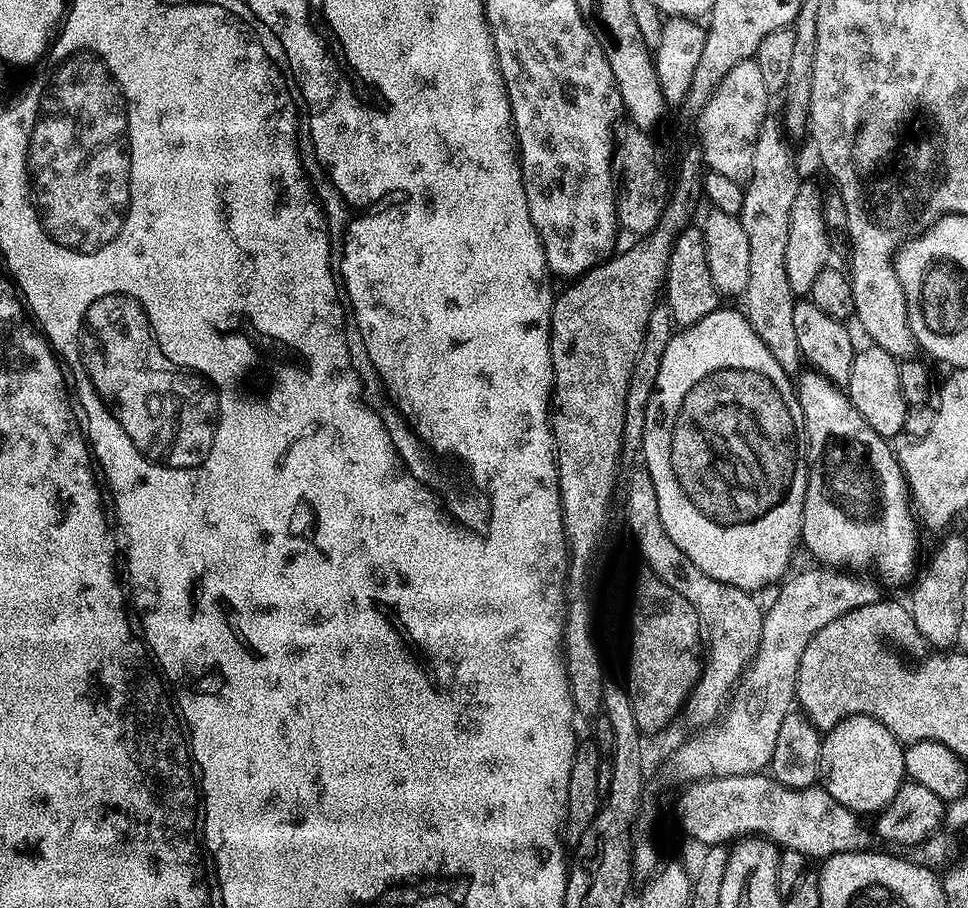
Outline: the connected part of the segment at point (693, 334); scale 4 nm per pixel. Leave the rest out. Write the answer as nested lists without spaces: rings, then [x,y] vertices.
[[[717,307],[716,311],[706,314],[706,318],[694,322],[689,328],[680,328],[670,338],[666,354],[662,354],[662,366],[658,366],[656,385],[646,406],[642,464],[654,482],[654,490],[658,490],[658,514],[662,514],[662,526],[666,526],[670,542],[674,542],[674,546],[678,546],[678,550],[682,550],[682,554],[686,554],[694,566],[698,566],[698,570],[710,574],[710,578],[752,594],[755,588],[764,588],[772,583],[775,585],[789,571],[787,568],[792,560],[792,551],[796,544],[798,548],[804,495],[808,489],[808,445],[804,435],[804,415],[800,399],[796,396],[793,377],[783,369],[778,359],[767,349],[766,343],[751,328],[745,313],[724,307]]]

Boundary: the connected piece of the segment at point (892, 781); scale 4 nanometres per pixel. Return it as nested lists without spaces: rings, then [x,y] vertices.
[[[846,716],[823,733],[818,780],[830,798],[842,802],[852,812],[879,813],[905,783],[904,748],[882,722],[869,716]]]

